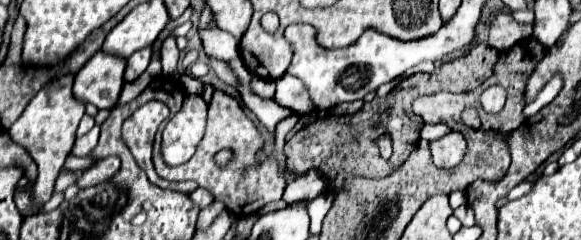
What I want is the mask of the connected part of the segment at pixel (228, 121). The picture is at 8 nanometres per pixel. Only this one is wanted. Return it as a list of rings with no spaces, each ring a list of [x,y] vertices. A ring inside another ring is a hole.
[[[219,90],[213,92],[213,100],[209,104],[207,130],[205,130],[203,140],[197,146],[195,156],[186,164],[171,169],[168,169],[161,153],[161,133],[165,125],[165,123],[162,124],[155,136],[152,156],[155,170],[161,178],[169,181],[199,180],[199,186],[207,188],[215,196],[215,200],[223,202],[225,208],[229,212],[233,210],[233,214],[239,218],[249,216],[251,212],[257,212],[261,206],[265,206],[273,200],[281,200],[285,184],[287,184],[285,172],[281,172],[277,168],[277,164],[271,166],[273,164],[271,156],[259,154],[259,150],[263,146],[261,136],[259,136],[253,120],[243,112],[243,106],[233,96],[219,92]],[[221,148],[231,148],[235,152],[235,158],[227,168],[217,168],[213,162],[215,152],[219,152]],[[259,158],[261,158],[261,164],[259,164]]]

